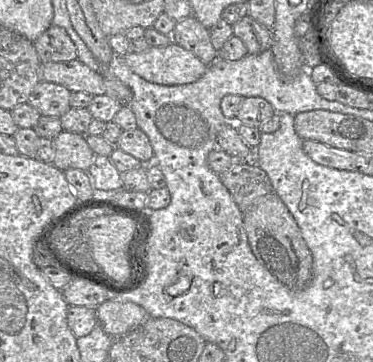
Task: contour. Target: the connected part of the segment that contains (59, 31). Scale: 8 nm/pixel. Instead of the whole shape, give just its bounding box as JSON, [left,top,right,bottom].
[33,24,77,63]

